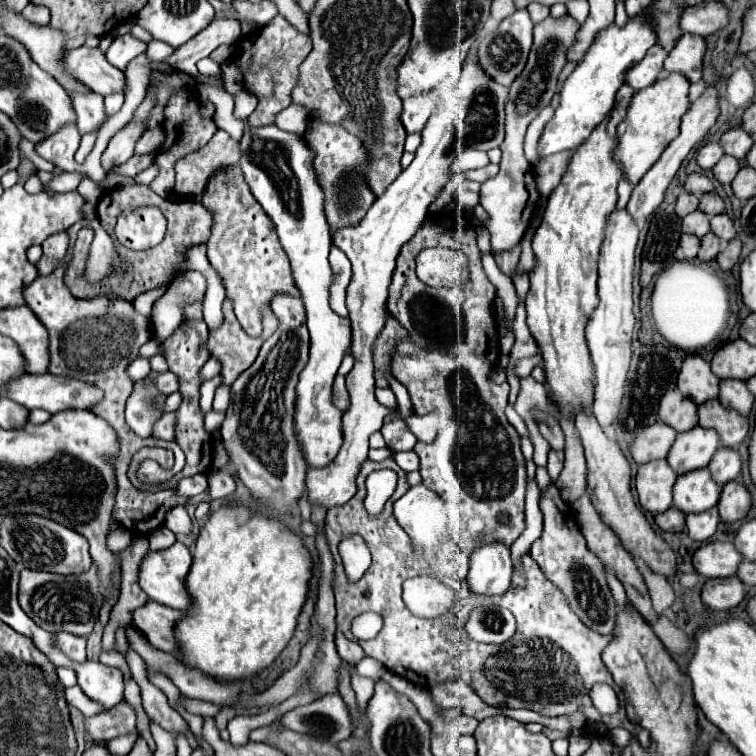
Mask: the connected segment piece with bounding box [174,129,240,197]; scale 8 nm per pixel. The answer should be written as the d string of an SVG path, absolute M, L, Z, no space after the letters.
M218 129L216 135L196 153L182 157L176 163L176 187L174 193L182 197L198 197L210 175L224 165L234 165L240 159L240 143L226 131Z

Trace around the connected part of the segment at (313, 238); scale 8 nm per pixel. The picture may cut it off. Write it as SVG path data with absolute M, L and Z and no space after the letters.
M268 125L268 127L252 127L252 131L246 133L240 143L242 143L240 167L246 175L252 195L278 229L280 243L290 259L292 277L306 309L310 331L310 359L302 369L296 387L294 429L308 467L318 469L328 465L342 447L340 441L342 411L332 403L332 383L352 339L350 319L338 317L330 309L328 299L334 275L328 263L332 239L324 215L324 193L316 183L316 171L312 167L314 153L302 137L286 133L276 125Z

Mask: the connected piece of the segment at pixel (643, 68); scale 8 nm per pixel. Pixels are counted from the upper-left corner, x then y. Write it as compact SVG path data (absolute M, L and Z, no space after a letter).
M658 45L650 47L648 53L644 55L644 59L640 63L636 63L628 73L626 73L626 85L630 85L634 91L640 91L644 87L650 87L652 83L656 83L656 79L660 77L662 71L662 63L666 59L666 51Z

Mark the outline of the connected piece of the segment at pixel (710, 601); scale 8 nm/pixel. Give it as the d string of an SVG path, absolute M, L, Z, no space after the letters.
M734 575L728 579L708 579L702 589L702 601L710 609L726 611L736 607L746 595L744 583Z

